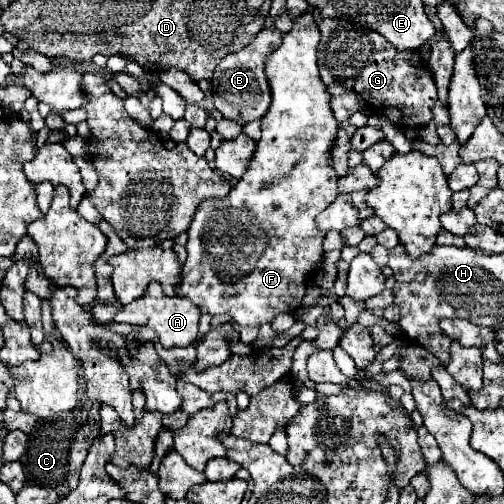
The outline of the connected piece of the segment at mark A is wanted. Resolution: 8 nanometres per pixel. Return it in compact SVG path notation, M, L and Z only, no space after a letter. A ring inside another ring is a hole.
M152 282L146 296L126 304L120 308L120 312L114 316L116 322L126 322L126 324L142 324L142 326L150 326L164 348L174 348L174 346L190 346L196 336L198 336L198 320L200 320L200 312L198 306L192 304L186 298L180 296L166 296L162 286L158 282Z

